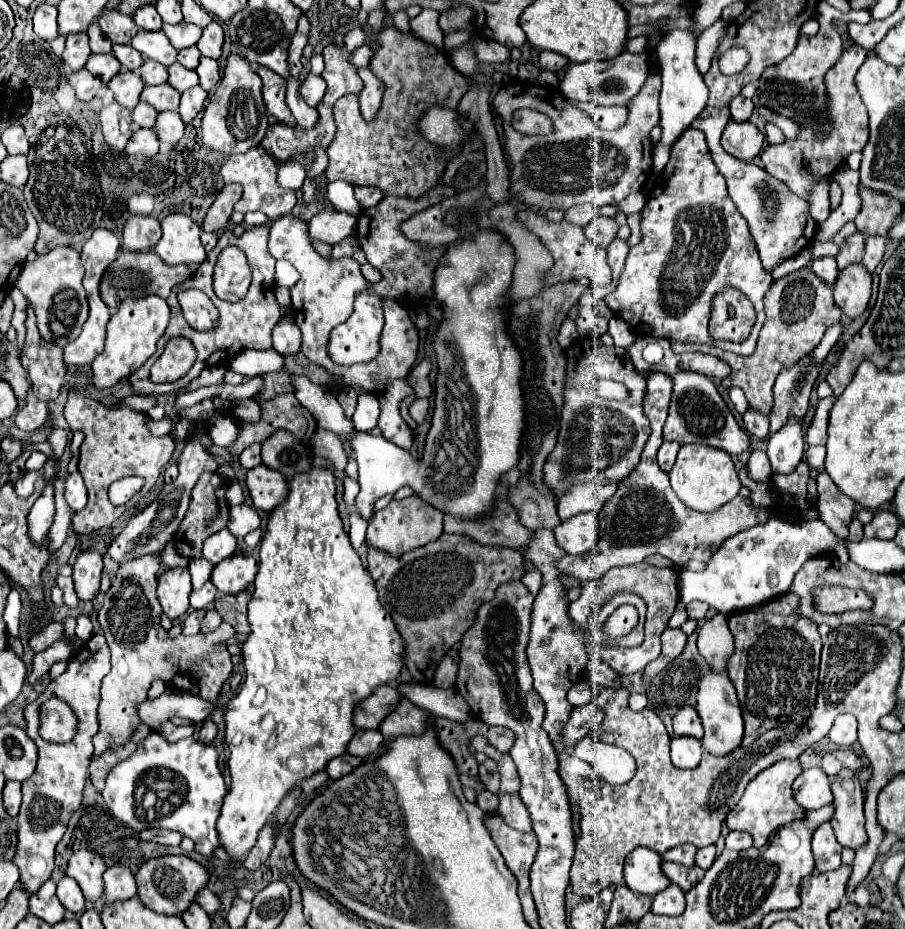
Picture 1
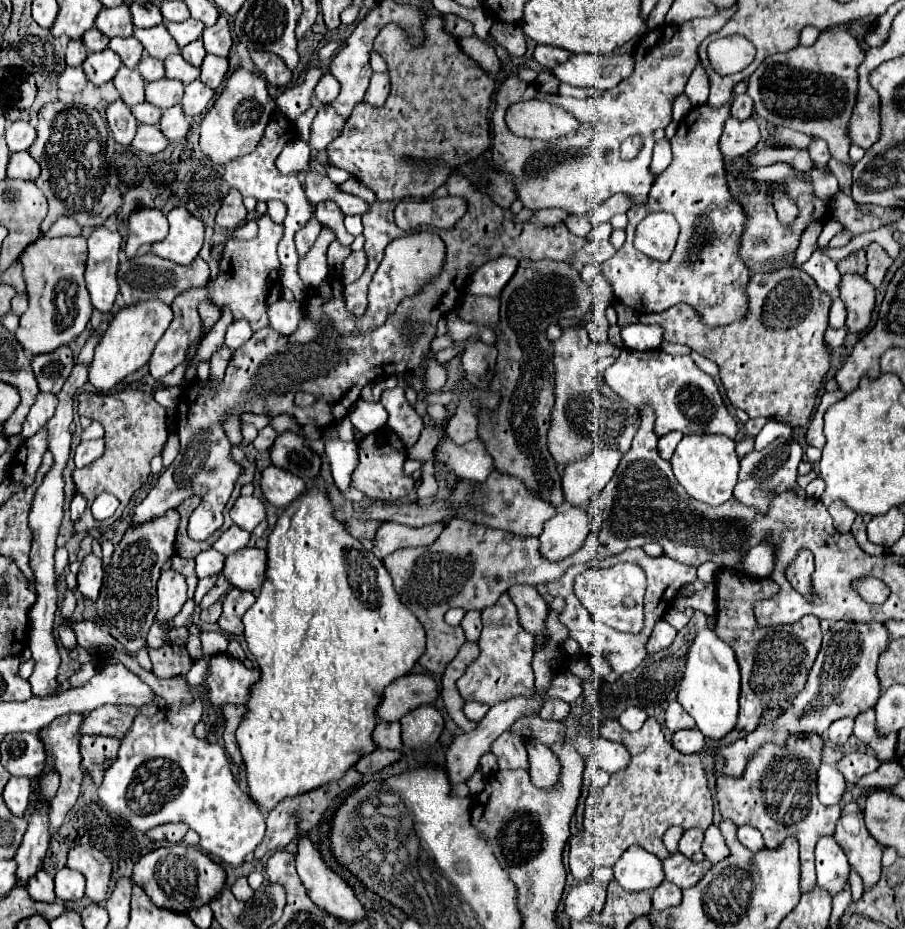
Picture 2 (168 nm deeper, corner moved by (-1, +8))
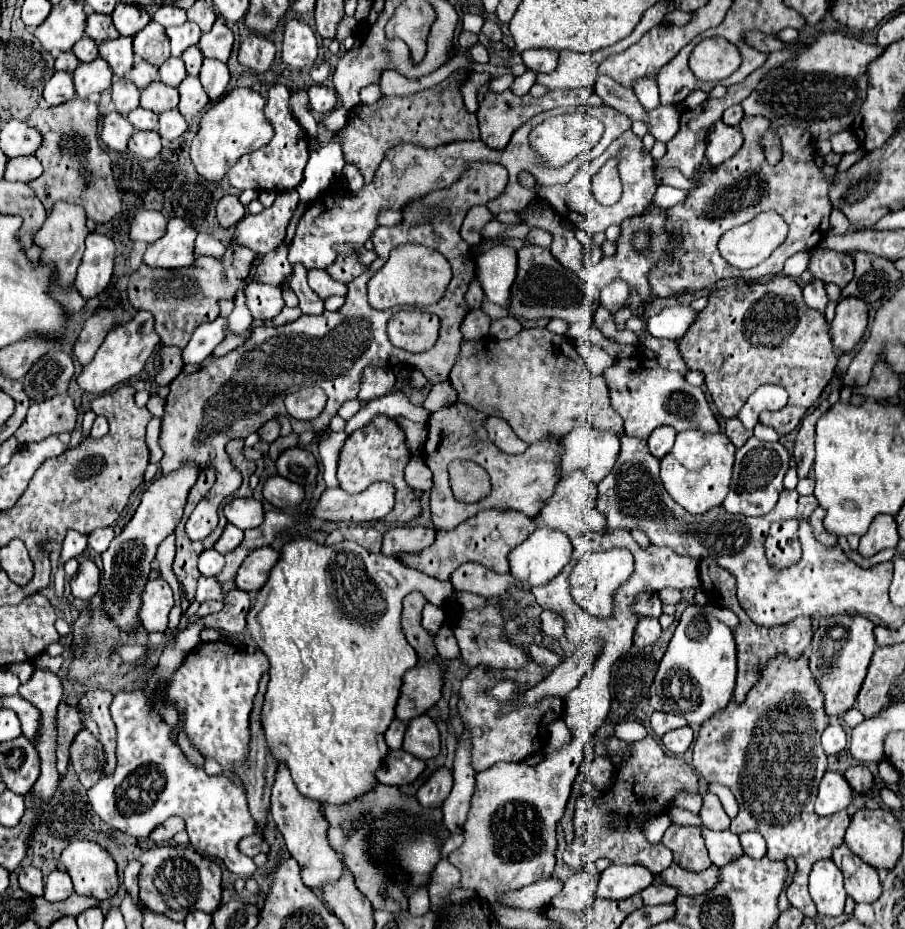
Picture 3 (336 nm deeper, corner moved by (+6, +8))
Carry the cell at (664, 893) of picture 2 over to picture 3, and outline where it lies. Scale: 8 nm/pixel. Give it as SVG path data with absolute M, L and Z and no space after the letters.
M652 882L646 890L642 890L642 900L646 906L656 906L656 904L670 904L676 900L678 890L674 886L668 886L664 882Z

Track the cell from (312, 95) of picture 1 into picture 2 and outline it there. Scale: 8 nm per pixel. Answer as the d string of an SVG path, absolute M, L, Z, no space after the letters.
M325 72L315 86L315 98L323 104L331 104L337 98L337 92L339 92L337 80L329 72Z

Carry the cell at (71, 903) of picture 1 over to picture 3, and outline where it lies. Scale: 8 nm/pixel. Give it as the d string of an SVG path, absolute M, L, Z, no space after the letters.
M54 870L48 880L46 880L46 886L44 886L44 898L48 902L62 902L66 900L70 894L72 894L72 880L70 876L66 876L66 872L60 872L60 870Z

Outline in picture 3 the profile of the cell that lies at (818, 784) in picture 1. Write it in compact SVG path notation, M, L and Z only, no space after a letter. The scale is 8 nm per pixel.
M826 772L822 778L818 800L816 800L816 814L818 816L830 816L834 812L846 810L852 804L852 788L846 782L846 778L838 772Z

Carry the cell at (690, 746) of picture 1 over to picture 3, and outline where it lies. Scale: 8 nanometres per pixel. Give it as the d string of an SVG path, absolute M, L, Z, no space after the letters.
M684 726L684 728L678 728L678 730L670 730L670 732L662 738L664 746L666 746L672 754L678 754L678 756L684 754L684 752L690 748L692 740L694 740L694 732L692 732L690 726Z

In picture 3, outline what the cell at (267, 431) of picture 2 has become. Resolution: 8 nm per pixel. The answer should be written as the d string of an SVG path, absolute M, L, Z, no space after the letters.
M278 420L266 422L266 424L258 430L258 434L262 436L264 442L274 442L274 440L280 436L280 422L278 422Z

